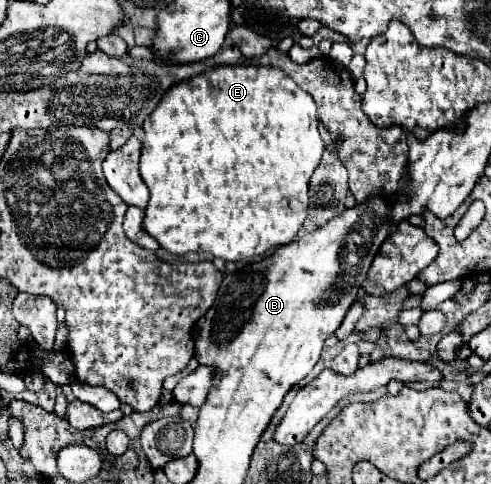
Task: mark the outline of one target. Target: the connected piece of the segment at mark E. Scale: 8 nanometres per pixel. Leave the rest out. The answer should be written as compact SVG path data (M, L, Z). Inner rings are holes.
M221 64L219 68L213 66L203 74L197 74L193 78L181 80L173 88L165 92L165 96L159 100L151 116L145 120L143 130L143 148L141 148L141 178L147 184L151 198L145 210L145 220L143 220L143 230L149 232L161 248L173 252L173 254L187 254L187 252L211 252L217 258L223 260L243 260L251 256L261 256L263 252L289 244L305 216L307 216L307 206L309 206L309 194L307 194L307 184L311 174L315 172L321 156L323 156L323 140L319 136L319 120L315 112L315 102L309 94L305 94L281 68L277 66L263 66L263 64Z

